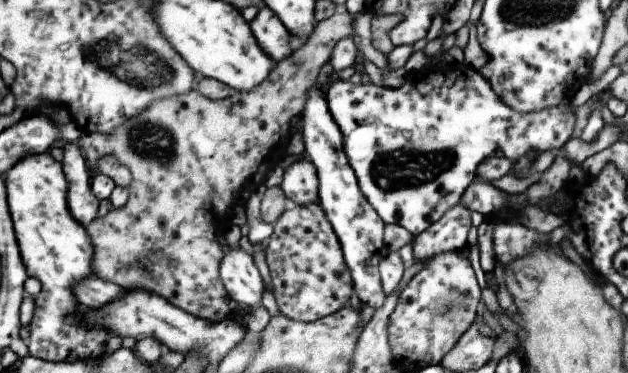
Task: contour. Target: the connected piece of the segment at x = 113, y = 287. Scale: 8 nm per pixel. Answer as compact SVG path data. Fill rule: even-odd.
M92 274L90 277L76 282L72 286L73 294L81 307L98 311L112 300L117 300L125 294L125 289L112 282L104 281Z

